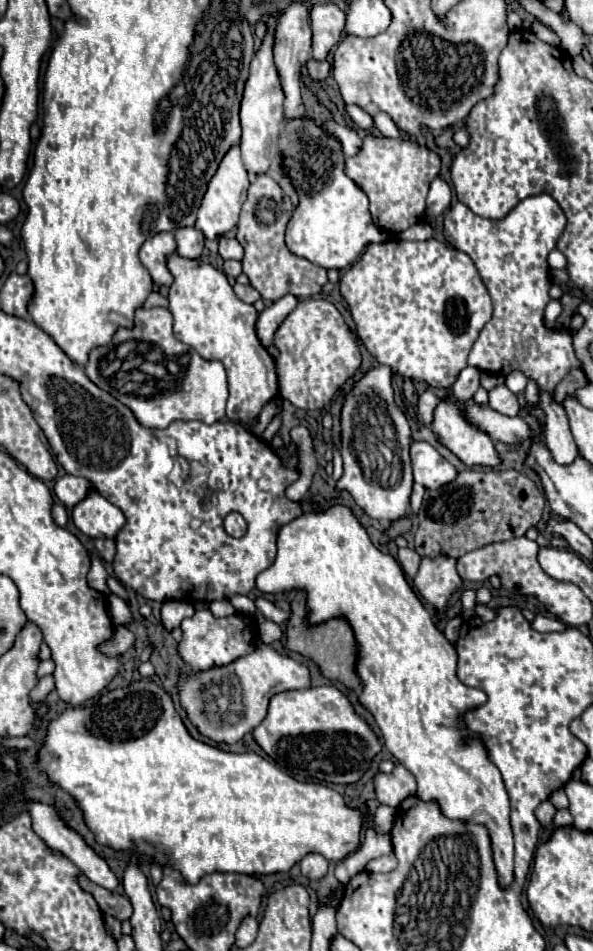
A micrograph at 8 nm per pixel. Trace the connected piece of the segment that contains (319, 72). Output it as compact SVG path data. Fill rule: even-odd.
M309 59L309 61L307 61L307 69L309 69L309 75L311 75L313 79L323 81L323 79L329 75L331 65L329 65L327 61L313 61L313 59Z

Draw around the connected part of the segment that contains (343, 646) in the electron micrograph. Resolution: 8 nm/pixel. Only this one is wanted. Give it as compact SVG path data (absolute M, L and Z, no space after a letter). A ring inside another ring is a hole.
M299 591L295 595L295 599L291 601L291 617L287 621L287 649L305 655L307 659L315 661L321 675L333 681L343 683L347 689L357 689L359 677L355 673L355 663L357 663L357 647L355 647L355 639L353 639L353 631L349 627L349 623L345 619L331 619L327 623L321 625L305 625L305 593Z

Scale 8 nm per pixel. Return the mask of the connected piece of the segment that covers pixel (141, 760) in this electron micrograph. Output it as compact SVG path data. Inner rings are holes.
M139 679L131 683L125 689L113 689L103 691L97 701L87 703L85 707L75 707L63 711L57 719L53 719L47 727L47 739L45 745L39 751L39 767L51 777L53 783L61 785L67 793L71 793L81 809L85 811L85 823L95 833L95 839L103 845L109 845L117 851L133 853L133 849L139 853L139 857L157 857L159 865L167 863L173 869L181 871L185 881L197 883L203 875L215 873L215 871L227 871L227 873L247 873L247 875L269 875L269 873L287 873L295 863L299 863L307 853L321 853L327 857L327 861L343 861L349 853L357 851L361 845L361 829L363 829L363 817L365 813L361 809L349 807L341 793L327 785L314 782L301 782L289 777L285 771L269 763L267 759L259 757L257 753L227 753L217 747L211 747L207 743L195 741L181 717L175 713L171 697L163 691L161 685L157 685L153 679Z

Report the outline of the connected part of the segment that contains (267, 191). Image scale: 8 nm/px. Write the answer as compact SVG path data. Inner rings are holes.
M263 175L255 179L253 185L259 185L259 213L241 213L237 223L237 241L245 249L243 273L249 277L249 283L261 293L265 301L277 301L287 293L295 297L313 297L321 293L323 285L329 281L327 271L309 263L307 259L295 257L285 247L285 225L291 217L291 205L283 201L283 189L269 177Z

